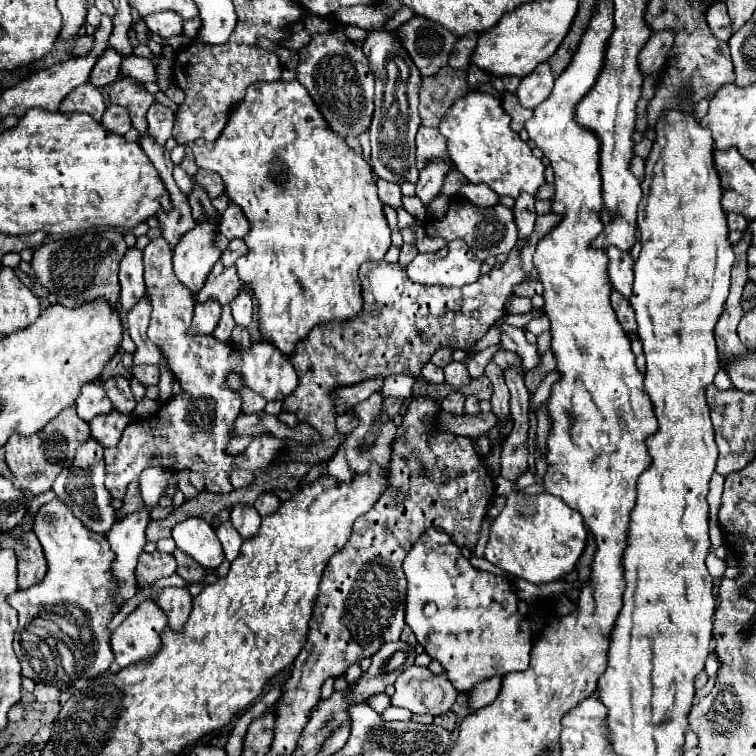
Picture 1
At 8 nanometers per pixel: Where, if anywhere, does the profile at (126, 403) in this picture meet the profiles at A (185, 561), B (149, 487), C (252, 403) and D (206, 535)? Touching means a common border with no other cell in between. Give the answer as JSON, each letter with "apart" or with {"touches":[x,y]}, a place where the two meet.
{"A":"apart","B":"apart","C":"apart","D":"apart"}

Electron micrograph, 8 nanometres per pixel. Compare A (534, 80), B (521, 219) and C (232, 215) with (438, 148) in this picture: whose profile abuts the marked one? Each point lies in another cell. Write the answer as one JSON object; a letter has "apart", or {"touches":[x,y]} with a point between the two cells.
{"A":"apart","B":"apart","C":"apart"}

